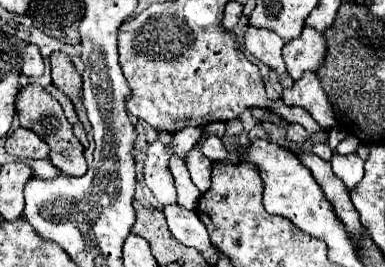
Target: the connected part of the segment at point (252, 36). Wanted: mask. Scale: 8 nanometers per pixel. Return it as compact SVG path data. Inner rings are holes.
M248 26L246 34L244 34L244 48L252 56L256 56L260 62L270 66L278 74L280 84L286 88L294 80L292 80L292 76L286 74L286 66L284 66L282 56L280 56L282 46L284 46L284 40L278 34L270 32L270 30L258 30L258 28Z

